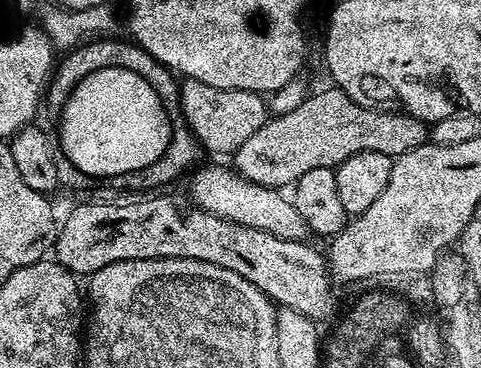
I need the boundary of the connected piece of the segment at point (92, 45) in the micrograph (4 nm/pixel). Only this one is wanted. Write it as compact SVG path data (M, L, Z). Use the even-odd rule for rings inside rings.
M97 36L92 40L86 40L80 46L74 46L72 50L62 57L65 58L62 62L60 59L54 65L48 87L43 95L44 109L46 111L49 109L49 112L60 109L65 105L65 100L75 88L75 84L79 84L79 80L83 80L83 76L87 76L91 72L99 72L99 68L135 72L143 80L147 80L147 84L151 88L155 88L157 100L163 104L166 123L173 133L173 139L169 142L167 152L163 152L159 163L161 178L165 182L173 182L176 178L183 177L185 173L186 177L198 165L199 159L197 157L202 157L203 151L200 142L198 142L196 136L191 132L191 128L183 116L181 87L178 79L175 77L174 71L170 70L168 66L163 65L159 60L155 60L155 56L148 54L136 42L132 40L124 42L121 38L113 37Z

